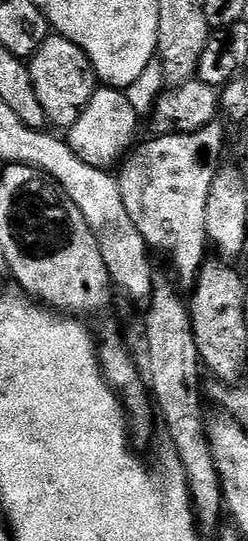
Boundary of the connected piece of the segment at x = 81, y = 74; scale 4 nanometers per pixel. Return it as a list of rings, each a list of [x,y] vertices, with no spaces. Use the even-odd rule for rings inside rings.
[[[52,33],[29,59],[29,69],[33,88],[37,88],[37,100],[41,100],[41,108],[45,108],[48,123],[52,127],[60,126],[55,128],[67,132],[77,123],[97,89],[95,69],[89,56],[85,56],[85,52],[81,52],[81,48],[77,48],[77,44],[73,44],[68,38]]]

